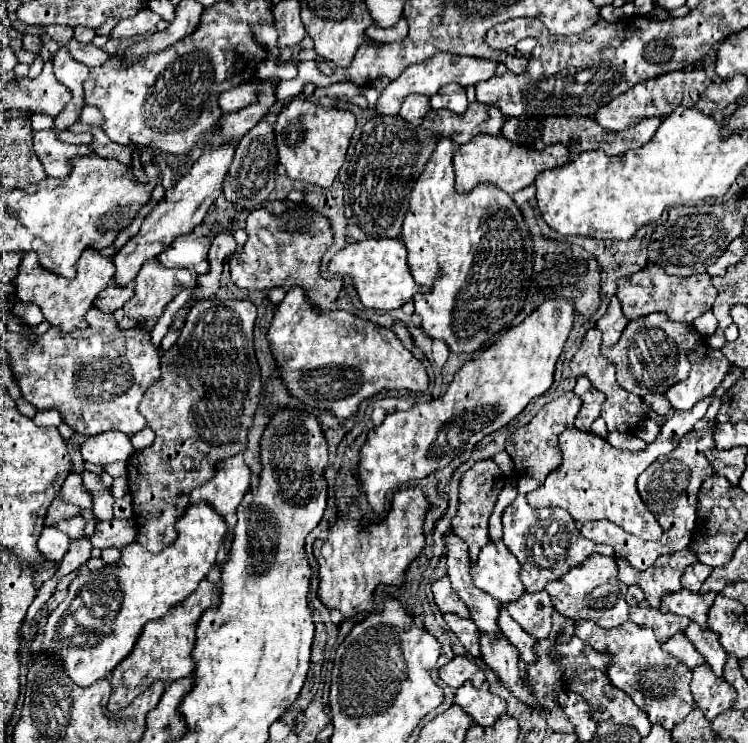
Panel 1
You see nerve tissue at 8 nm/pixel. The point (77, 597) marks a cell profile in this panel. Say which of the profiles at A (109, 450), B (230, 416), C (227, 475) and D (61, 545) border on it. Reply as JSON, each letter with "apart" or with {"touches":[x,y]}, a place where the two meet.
{"A":"apart","B":{"touches":[169,543]},"C":{"touches":[211,506]},"D":"apart"}

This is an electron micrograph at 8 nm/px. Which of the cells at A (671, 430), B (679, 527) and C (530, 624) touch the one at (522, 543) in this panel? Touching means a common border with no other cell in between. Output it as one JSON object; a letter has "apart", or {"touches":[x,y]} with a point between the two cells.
{"A":{"touches":[552,508]},"B":{"touches":[613,549]},"C":{"touches":[534,592]}}

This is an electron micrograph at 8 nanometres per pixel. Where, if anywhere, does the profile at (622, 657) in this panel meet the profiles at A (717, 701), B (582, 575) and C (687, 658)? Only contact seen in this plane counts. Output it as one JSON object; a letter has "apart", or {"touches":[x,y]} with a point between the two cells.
{"A":{"touches":[690,689]},"B":{"touches":[599,625]},"C":{"touches":[674,657]}}

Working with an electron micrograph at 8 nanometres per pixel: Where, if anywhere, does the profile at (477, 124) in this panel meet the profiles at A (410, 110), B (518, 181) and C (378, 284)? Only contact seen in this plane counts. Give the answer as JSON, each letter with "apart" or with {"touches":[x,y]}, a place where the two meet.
{"A":{"touches":[412,122]},"B":{"touches":[478,134]},"C":{"touches":[374,237]}}

